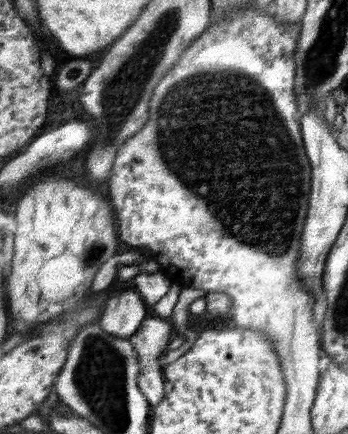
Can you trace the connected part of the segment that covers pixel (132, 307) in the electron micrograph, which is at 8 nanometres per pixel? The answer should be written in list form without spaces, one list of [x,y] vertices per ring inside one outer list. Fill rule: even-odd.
[[[124,286],[103,307],[99,324],[106,332],[120,338],[134,335],[141,328],[140,322],[146,318],[147,306],[142,298]]]

